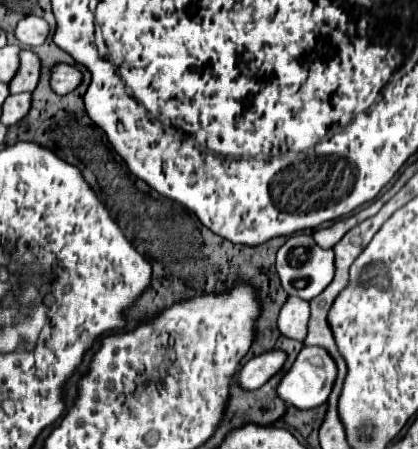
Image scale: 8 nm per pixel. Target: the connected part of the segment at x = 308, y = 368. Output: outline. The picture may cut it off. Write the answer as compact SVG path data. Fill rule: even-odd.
M309 345L309 347L301 349L293 367L281 379L277 393L287 405L295 405L297 409L313 409L313 407L319 407L327 401L335 379L337 379L337 365L335 365L333 357L323 347Z

